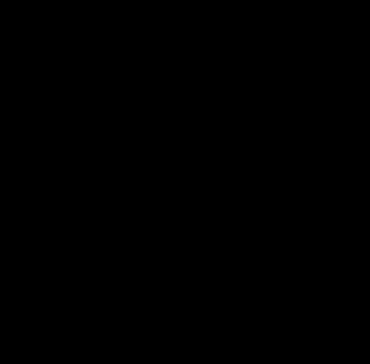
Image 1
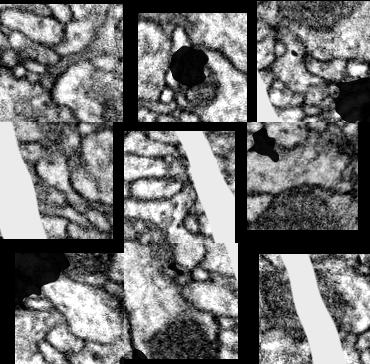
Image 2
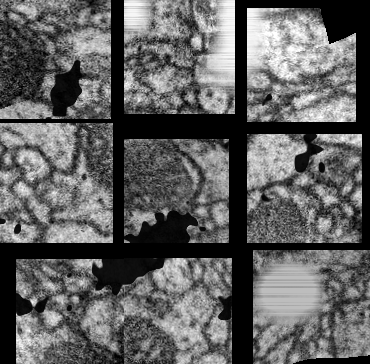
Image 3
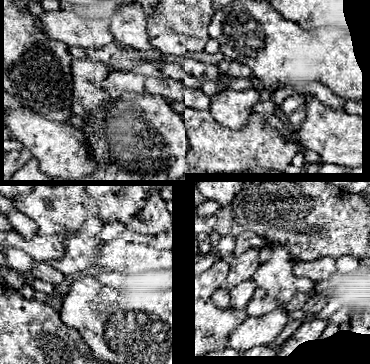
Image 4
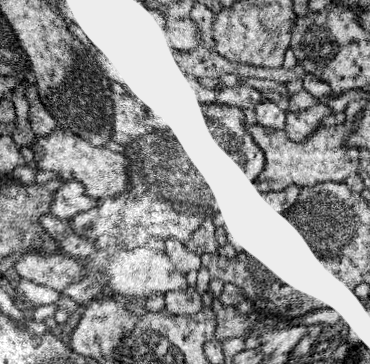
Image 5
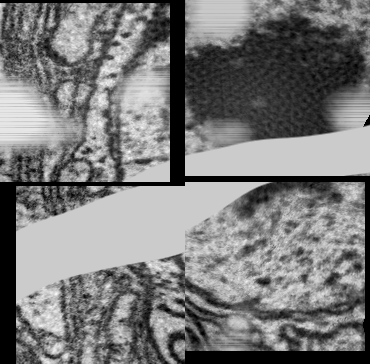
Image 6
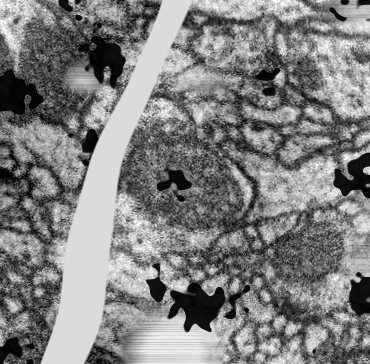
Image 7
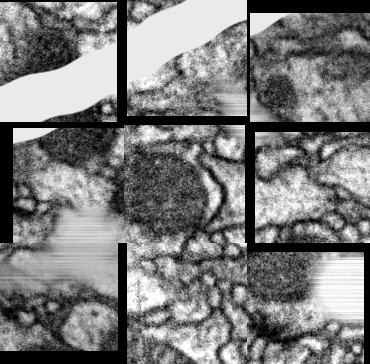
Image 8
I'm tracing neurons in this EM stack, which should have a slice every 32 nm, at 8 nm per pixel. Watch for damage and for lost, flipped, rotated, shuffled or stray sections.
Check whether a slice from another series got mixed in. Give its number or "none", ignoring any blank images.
6

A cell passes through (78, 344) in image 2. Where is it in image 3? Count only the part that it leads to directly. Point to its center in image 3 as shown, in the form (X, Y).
(35, 166)

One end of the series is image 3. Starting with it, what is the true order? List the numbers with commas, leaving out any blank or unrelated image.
3, 7, 8, 5, 4, 2

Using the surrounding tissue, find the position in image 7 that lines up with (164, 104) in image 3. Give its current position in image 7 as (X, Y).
(203, 132)

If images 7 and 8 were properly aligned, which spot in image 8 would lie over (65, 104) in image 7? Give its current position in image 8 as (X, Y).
(84, 144)

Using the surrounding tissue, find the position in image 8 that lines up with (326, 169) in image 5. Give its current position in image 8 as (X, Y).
(304, 208)

